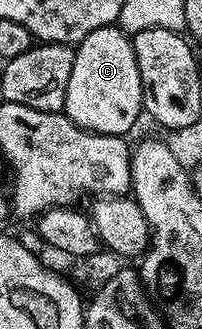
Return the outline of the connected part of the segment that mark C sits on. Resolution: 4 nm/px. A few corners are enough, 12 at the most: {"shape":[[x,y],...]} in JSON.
{"shape":[[131,34],[77,45],[68,119],[117,137],[143,116]]}

